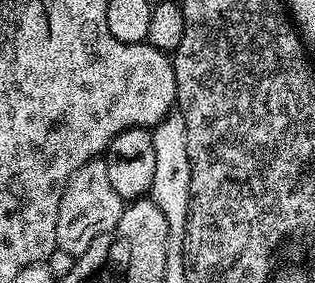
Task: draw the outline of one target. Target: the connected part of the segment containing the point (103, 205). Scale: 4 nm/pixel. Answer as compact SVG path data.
M105 159L89 160L66 184L60 198L60 214L56 214L57 251L82 256L100 238L100 234L111 232L120 222L124 201L108 182L108 166Z

